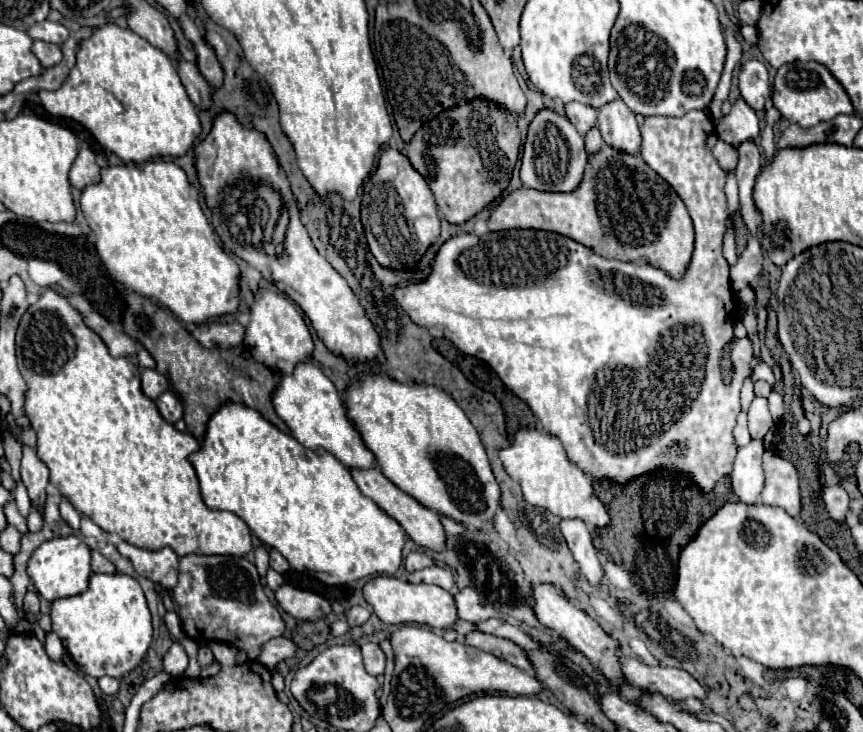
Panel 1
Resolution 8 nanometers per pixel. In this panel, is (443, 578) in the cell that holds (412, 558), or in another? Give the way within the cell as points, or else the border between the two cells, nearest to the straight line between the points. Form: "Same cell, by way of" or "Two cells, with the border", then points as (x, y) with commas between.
Two cells, with the border (405, 575), (415, 573), (416, 571), (422, 569), (432, 568), (436, 563)

